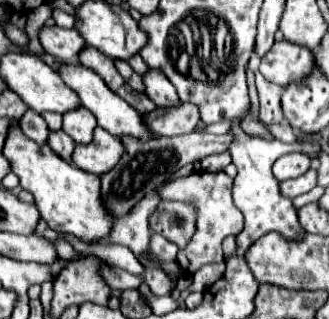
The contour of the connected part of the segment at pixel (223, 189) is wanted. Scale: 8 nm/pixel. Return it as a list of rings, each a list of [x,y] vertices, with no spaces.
[[[196,171],[188,177],[178,177],[178,179],[168,179],[158,195],[160,199],[166,201],[182,201],[190,203],[196,207],[196,232],[190,243],[183,250],[178,252],[178,265],[182,273],[194,275],[200,267],[210,265],[210,263],[222,263],[222,239],[226,235],[238,235],[244,227],[244,217],[240,209],[232,201],[232,177],[228,177],[224,171],[218,173],[208,173],[208,171]]]

